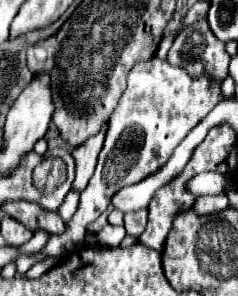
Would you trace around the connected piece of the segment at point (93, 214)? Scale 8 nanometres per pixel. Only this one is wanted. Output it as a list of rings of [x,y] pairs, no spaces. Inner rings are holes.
[[[158,56],[136,64],[128,74],[128,88],[120,98],[114,116],[110,118],[104,146],[98,156],[96,170],[80,194],[80,204],[64,234],[52,236],[46,248],[34,258],[18,258],[16,268],[24,274],[36,260],[46,256],[66,256],[84,246],[84,232],[90,222],[94,222],[108,206],[112,196],[130,184],[144,180],[148,174],[156,172],[162,164],[168,162],[174,148],[180,140],[222,100],[222,90],[218,84],[210,84],[208,78],[190,78],[182,68],[170,66],[166,60]]]

